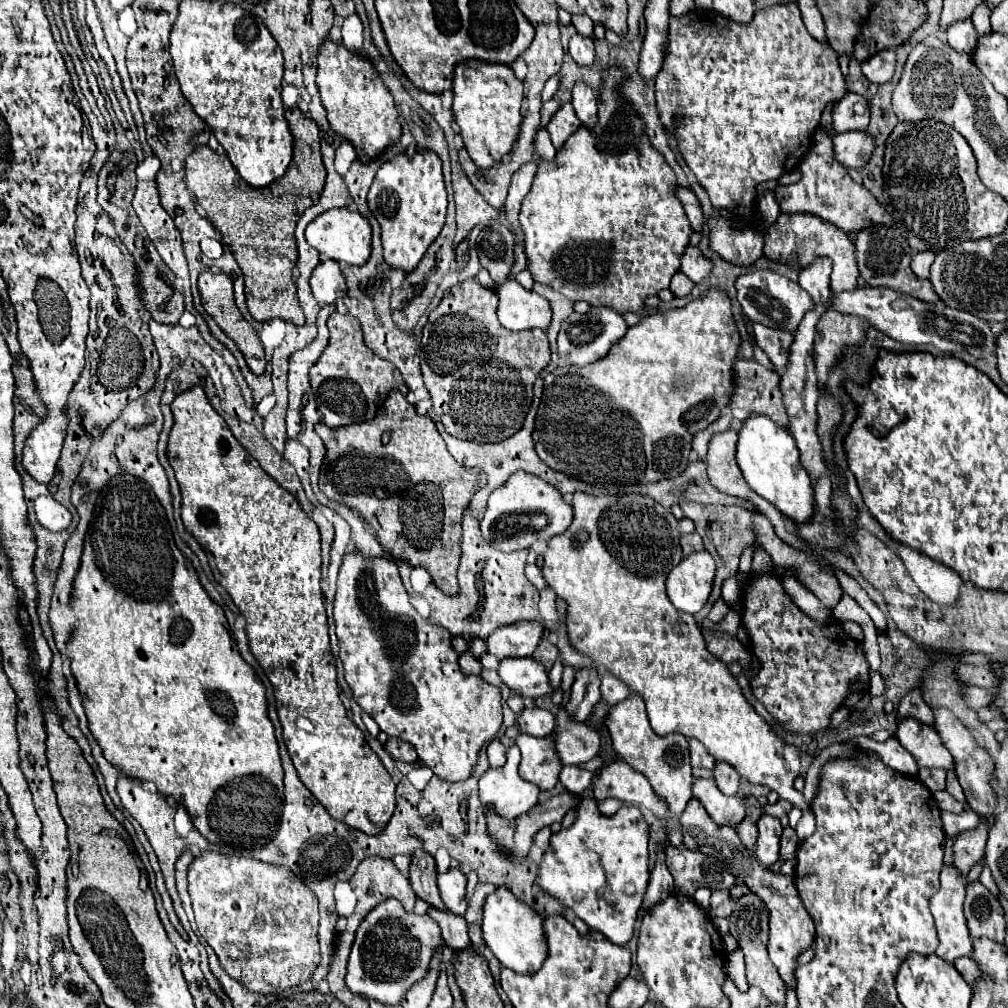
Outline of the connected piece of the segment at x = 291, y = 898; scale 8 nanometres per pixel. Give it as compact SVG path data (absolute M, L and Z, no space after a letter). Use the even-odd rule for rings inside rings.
M206 851L194 859L188 869L188 891L196 915L196 925L206 943L214 949L224 971L244 985L252 993L278 993L282 989L296 987L308 981L318 963L318 899L312 889L308 889L290 869L284 865L268 865L258 863L248 857L220 855L216 851ZM238 925L250 925L252 949L250 955L244 957L244 973L238 977Z

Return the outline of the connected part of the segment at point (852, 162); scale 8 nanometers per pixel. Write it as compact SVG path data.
M864 131L834 135L834 159L848 169L862 169L870 159L874 141Z

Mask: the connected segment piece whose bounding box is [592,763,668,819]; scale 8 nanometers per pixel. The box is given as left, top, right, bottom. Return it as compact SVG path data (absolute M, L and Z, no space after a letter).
M610 763L602 767L592 781L592 795L598 801L614 797L628 805L646 807L658 819L664 819L668 815L666 805L656 797L648 779L628 763Z

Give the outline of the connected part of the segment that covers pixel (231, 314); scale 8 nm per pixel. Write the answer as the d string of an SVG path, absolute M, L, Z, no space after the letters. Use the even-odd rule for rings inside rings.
M202 271L198 277L198 289L202 295L202 307L204 311L218 323L218 327L238 345L238 349L242 351L250 371L254 375L262 375L264 367L266 367L266 359L264 359L264 347L256 335L256 331L252 329L250 323L246 323L246 319L240 315L236 303L234 303L234 291L232 291L232 279L228 275L224 275L222 271Z

